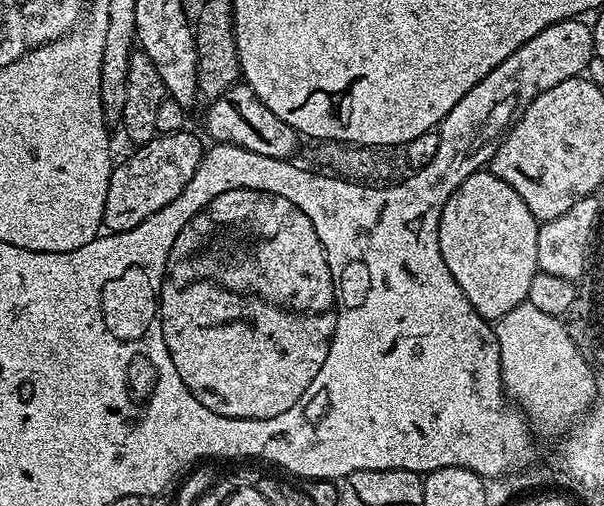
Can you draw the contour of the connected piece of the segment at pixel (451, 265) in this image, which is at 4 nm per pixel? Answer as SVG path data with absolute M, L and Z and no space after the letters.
M488 169L478 170L476 174L467 176L467 180L463 180L463 184L459 184L459 188L455 188L455 192L447 200L447 204L443 204L443 212L439 216L439 252L443 252L443 264L447 264L447 272L451 272L451 276L455 276L455 284L459 284L459 288L463 288L463 296L467 296L467 300L471 300L471 308L475 308L475 312L479 312L479 316L483 316L486 320L502 318L507 316L507 312L511 312L511 308L521 305L528 299L531 280L536 275L534 243L537 240L538 225L537 218L529 211L527 204L523 204L519 192L515 192L515 188L508 186L502 178L495 176Z

